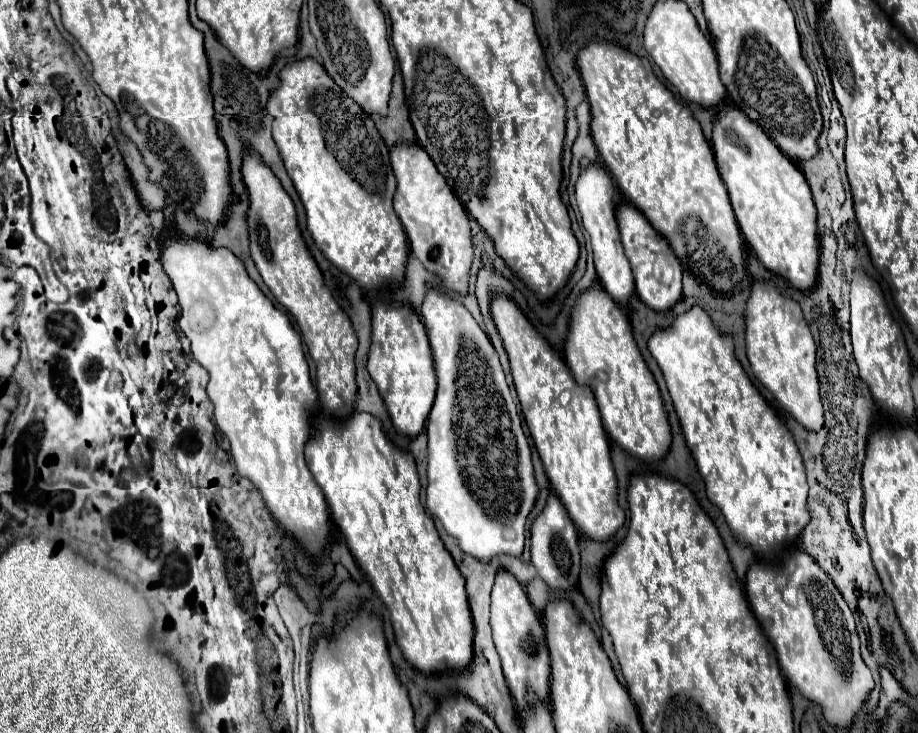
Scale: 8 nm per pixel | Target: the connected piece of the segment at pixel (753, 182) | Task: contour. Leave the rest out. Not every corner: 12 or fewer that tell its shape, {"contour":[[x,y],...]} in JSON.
{"contour":[[718,113],[712,147],[766,269],[812,289],[820,249],[802,171],[754,121]]}

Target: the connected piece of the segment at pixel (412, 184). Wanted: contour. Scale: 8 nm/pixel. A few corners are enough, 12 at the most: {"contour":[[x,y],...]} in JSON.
{"contour":[[418,145],[390,151],[410,251],[468,293],[464,205]]}

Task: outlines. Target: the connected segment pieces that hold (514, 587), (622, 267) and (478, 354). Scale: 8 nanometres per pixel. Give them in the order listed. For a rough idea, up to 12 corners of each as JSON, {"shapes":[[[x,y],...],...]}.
{"shapes":[[[500,569],[490,625],[520,711],[550,695],[544,625]],[[582,165],[576,201],[600,285],[622,307],[632,269],[616,229],[614,185]],[[428,289],[426,507],[478,561],[538,495],[496,349]]]}

